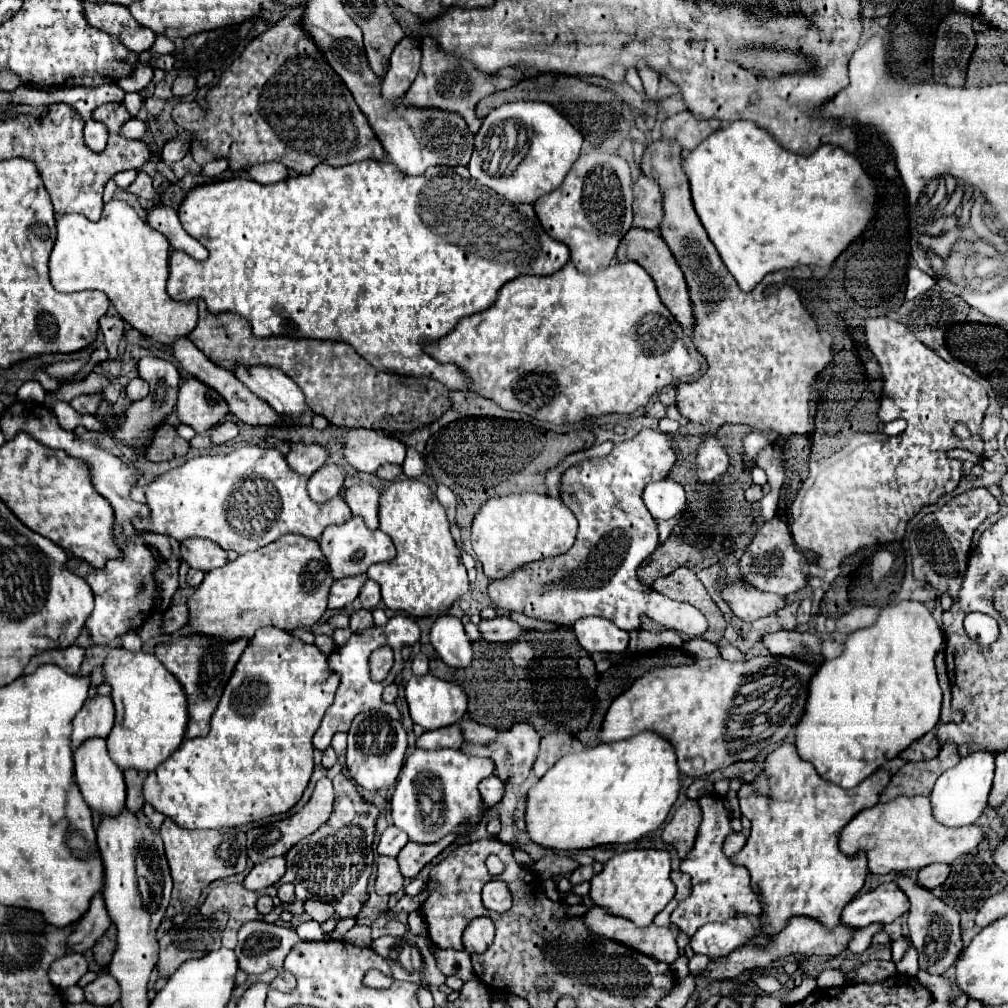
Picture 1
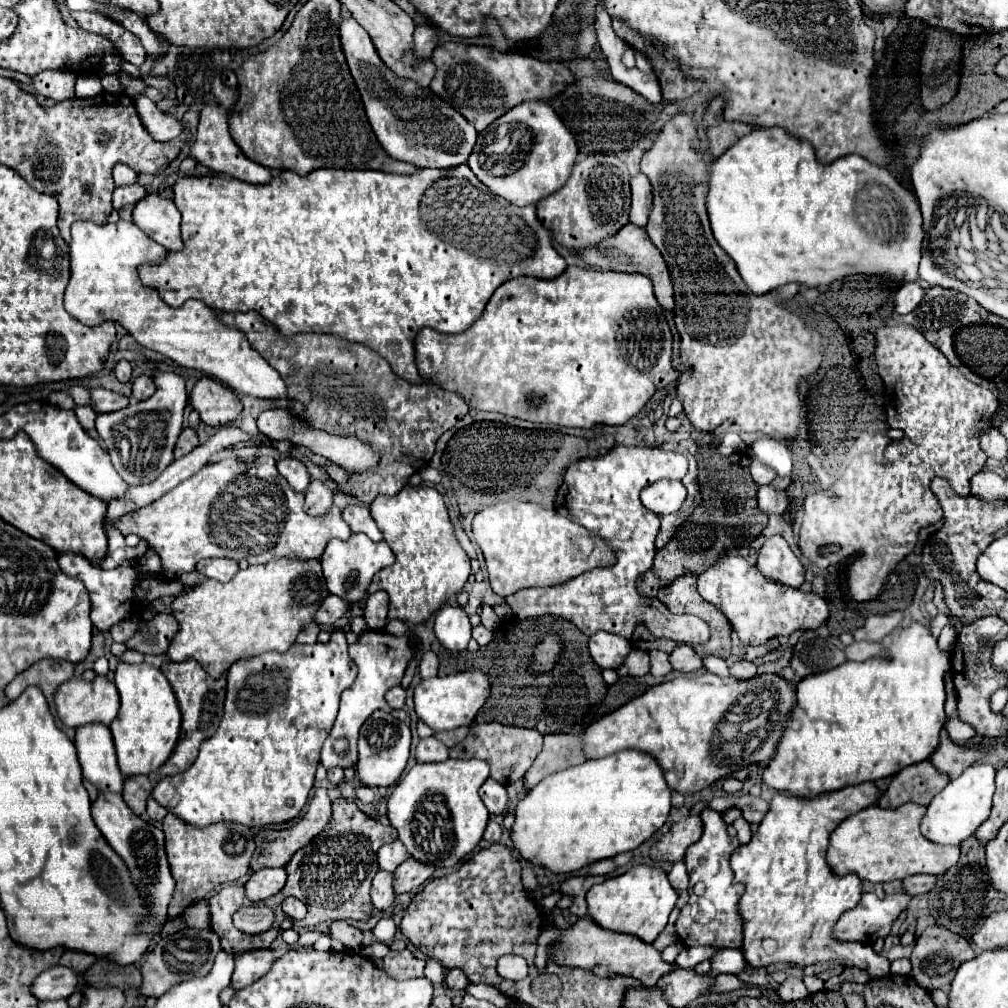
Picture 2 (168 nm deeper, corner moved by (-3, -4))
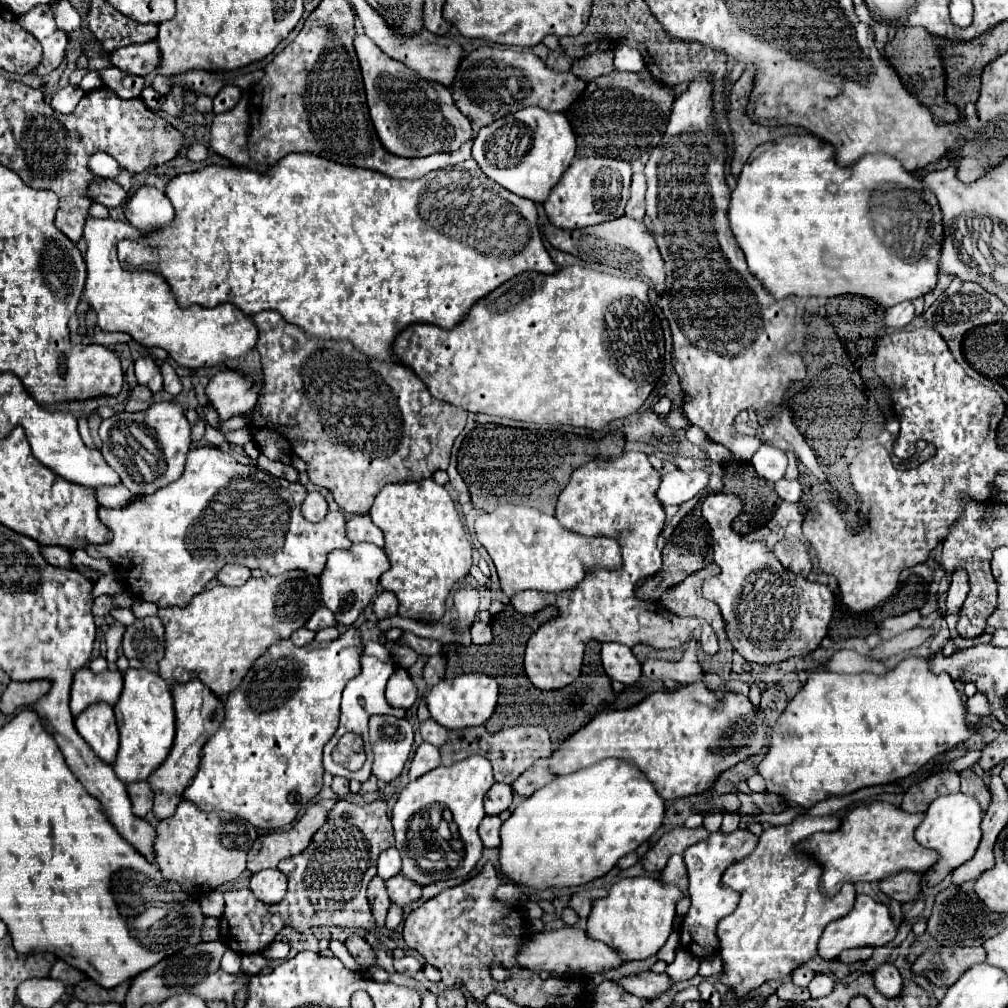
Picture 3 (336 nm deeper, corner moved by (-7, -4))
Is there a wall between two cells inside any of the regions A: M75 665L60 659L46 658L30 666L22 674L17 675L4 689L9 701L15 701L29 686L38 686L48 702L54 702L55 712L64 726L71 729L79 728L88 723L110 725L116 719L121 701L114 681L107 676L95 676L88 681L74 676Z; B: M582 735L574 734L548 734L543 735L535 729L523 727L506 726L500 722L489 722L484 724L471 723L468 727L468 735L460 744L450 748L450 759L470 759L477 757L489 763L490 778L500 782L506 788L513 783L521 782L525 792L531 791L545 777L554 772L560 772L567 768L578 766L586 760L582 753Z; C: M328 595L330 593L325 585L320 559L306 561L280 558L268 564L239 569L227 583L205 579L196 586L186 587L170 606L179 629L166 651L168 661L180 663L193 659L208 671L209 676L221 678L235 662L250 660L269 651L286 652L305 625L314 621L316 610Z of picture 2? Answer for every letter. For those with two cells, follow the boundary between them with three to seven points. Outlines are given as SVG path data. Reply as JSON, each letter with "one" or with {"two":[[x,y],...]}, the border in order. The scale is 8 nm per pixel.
{"A":{"two":[[74,676],[67,679],[53,693],[54,701]]},"B":{"two":[[544,735],[541,751],[534,758],[521,781]]},"C":"one"}

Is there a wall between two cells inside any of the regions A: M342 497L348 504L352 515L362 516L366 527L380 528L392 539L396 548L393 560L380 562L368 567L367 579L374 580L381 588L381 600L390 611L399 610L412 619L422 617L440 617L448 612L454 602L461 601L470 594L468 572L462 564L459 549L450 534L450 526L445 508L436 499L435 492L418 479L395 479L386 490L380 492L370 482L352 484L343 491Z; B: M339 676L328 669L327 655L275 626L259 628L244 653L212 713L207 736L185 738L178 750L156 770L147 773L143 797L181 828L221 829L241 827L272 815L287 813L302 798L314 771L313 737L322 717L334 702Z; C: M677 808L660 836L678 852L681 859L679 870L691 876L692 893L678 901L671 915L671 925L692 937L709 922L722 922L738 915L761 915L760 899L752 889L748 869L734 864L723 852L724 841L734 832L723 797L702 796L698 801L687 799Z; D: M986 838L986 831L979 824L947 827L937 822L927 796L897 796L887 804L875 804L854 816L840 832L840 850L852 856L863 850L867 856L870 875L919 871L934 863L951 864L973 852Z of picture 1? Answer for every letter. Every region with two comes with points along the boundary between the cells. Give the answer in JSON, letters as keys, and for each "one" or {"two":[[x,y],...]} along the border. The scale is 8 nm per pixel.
{"A":{"two":[[381,492],[378,501],[379,527]]},"B":"one","C":{"two":[[697,801],[701,810],[700,823],[693,846],[686,857],[681,860]]},"D":"one"}

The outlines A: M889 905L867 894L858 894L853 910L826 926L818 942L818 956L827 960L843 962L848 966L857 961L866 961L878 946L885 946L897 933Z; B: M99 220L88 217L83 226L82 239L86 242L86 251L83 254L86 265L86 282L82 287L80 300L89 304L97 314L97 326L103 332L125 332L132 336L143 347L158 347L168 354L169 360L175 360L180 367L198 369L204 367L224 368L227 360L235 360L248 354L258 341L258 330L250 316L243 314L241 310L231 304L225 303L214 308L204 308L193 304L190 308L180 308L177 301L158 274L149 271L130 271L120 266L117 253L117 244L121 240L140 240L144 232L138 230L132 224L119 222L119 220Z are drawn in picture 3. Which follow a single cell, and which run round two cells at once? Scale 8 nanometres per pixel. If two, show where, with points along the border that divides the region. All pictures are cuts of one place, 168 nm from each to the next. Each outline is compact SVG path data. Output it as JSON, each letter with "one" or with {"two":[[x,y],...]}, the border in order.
{"A":{"two":[[875,947],[867,945],[847,949],[836,959]]},"B":"one"}

